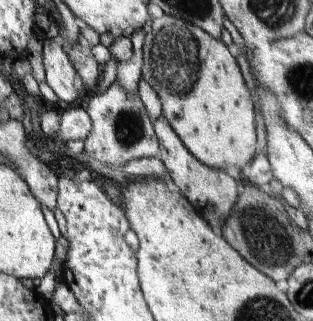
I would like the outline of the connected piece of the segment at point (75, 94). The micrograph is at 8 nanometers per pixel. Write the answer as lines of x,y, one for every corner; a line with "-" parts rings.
46,39
42,56
45,80
58,96
60,108
74,104
80,98
81,84
62,42
59,39

